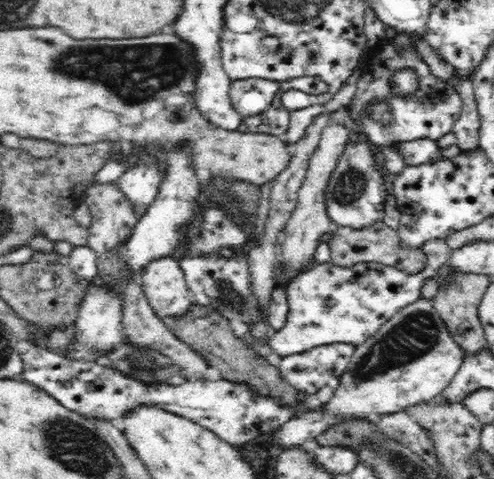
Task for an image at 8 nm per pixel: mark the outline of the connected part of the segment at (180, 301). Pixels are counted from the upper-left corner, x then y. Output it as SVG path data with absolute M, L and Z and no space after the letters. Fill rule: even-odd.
M164 258L147 267L140 284L155 313L169 321L183 317L195 302L179 261Z

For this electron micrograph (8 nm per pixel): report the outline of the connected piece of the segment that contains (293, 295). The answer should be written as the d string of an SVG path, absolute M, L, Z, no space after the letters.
M444 239L426 242L421 252L426 254L426 268L418 274L406 274L381 263L361 262L350 268L341 268L332 263L318 263L308 271L294 275L292 279L283 286L287 296L288 314L285 325L280 330L271 331L269 345L276 357L282 358L307 352L312 348L331 343L345 343L360 346L368 338L378 332L382 325L390 321L396 313L404 310L408 305L414 304L422 298L420 289L428 278L443 277L450 267L449 260L452 259L453 250L448 247Z

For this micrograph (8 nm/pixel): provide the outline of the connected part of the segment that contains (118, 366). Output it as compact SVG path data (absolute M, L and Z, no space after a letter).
M120 342L102 356L110 359L112 369L142 383L181 384L181 368L160 351L138 347L133 342Z

